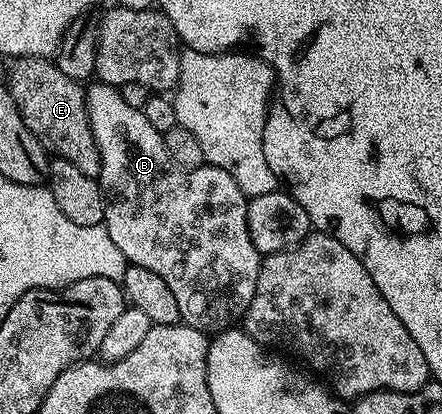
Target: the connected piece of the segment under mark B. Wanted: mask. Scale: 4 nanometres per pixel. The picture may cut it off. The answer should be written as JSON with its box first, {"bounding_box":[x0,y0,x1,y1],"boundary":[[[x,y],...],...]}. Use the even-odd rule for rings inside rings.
{"bounding_box":[85,82,263,333],"boundary":[[[91,82],[89,84],[91,87],[87,86],[85,93],[86,112],[90,118],[92,133],[94,134],[94,140],[98,146],[100,161],[102,162],[100,182],[108,200],[104,220],[108,237],[112,237],[114,244],[120,248],[120,253],[124,253],[127,264],[143,267],[144,269],[152,269],[152,273],[156,273],[156,277],[162,278],[164,285],[168,285],[168,289],[172,289],[172,294],[176,297],[176,305],[180,305],[180,320],[186,326],[195,327],[198,331],[217,333],[229,328],[231,325],[237,324],[234,322],[237,319],[239,322],[245,316],[247,309],[250,307],[252,297],[256,293],[256,283],[260,277],[260,269],[262,268],[263,261],[263,256],[258,254],[256,245],[250,240],[248,209],[246,208],[248,196],[242,192],[240,185],[236,185],[236,181],[232,181],[232,177],[228,177],[228,173],[224,173],[224,169],[215,167],[213,169],[185,171],[184,168],[177,167],[172,161],[172,157],[168,157],[168,149],[166,148],[166,140],[163,132],[152,129],[152,124],[148,121],[145,111],[132,109],[132,105],[128,105],[128,101],[124,101],[121,90],[115,87],[113,82],[102,82],[106,83]]]}

